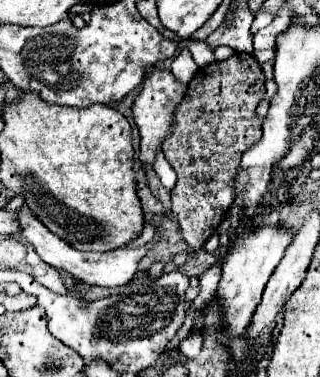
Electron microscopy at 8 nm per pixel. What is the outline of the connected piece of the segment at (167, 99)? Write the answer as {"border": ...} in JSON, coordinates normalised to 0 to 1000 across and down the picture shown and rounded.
{"border":[[[491,178],[459,183],[459,204],[447,204],[441,225],[447,231],[416,268],[416,310],[422,310],[422,326],[428,326],[434,353],[441,353],[441,411],[434,411],[434,422],[447,432],[453,459],[466,459],[478,448],[484,411],[503,401],[509,374],[541,347],[547,289],[578,252],[578,225],[566,215],[553,215],[534,188],[509,188],[509,183],[491,183]]]}

